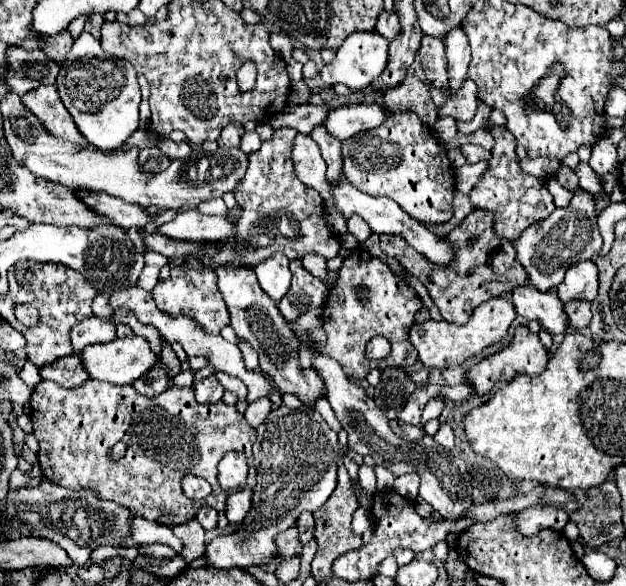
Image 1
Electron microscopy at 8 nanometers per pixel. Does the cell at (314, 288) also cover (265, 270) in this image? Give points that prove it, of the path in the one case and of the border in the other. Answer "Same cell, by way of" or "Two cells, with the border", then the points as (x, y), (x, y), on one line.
Two cells, with the border (277, 304), (280, 302), (280, 299), (282, 299), (282, 297), (286, 295), (286, 293), (290, 290), (291, 287), (291, 271), (289, 268), (290, 260)

